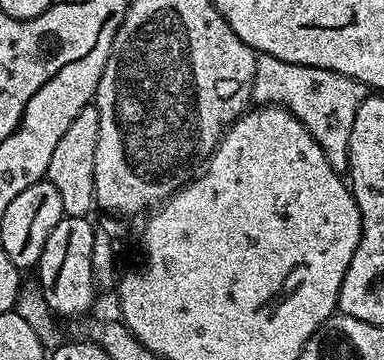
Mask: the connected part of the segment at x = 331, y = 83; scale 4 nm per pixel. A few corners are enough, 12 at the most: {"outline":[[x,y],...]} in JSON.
{"outline":[[258,54],[253,101],[292,111],[339,172],[367,87]]}

